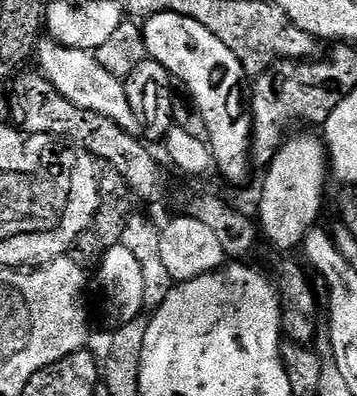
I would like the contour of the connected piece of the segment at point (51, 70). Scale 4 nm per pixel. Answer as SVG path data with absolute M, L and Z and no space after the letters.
M43 39L38 42L37 59L38 57L40 65L38 68L43 76L49 79L49 83L53 83L53 87L57 87L62 97L69 99L69 103L90 113L105 115L113 119L113 123L128 131L136 128L135 116L129 107L126 84L109 71L105 71L98 63L98 59L88 50L70 49L50 39Z

